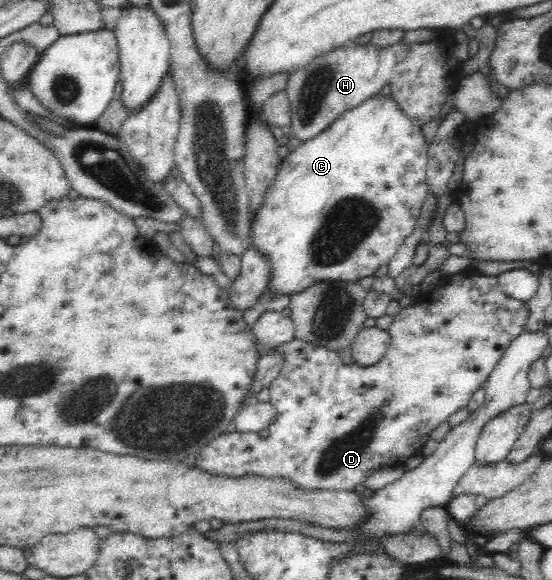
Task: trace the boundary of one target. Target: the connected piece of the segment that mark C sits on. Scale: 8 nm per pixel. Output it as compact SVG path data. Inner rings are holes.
M381 93L374 94L372 98L364 100L354 108L343 112L338 119L319 136L306 140L301 143L296 150L290 151L290 154L281 162L272 186L268 188L266 196L264 196L264 206L258 209L255 219L251 222L251 231L253 232L253 246L250 247L241 258L242 272L235 281L231 282L228 289L230 302L238 310L246 310L246 308L256 307L258 305L258 296L265 291L272 294L292 294L292 292L302 292L304 288L308 288L314 282L320 280L338 280L344 282L358 282L361 278L374 276L378 268L387 265L390 259L396 254L396 251L405 238L408 238L414 228L416 221L422 212L427 190L427 147L429 144L421 132L421 127L404 114L404 111L396 104L393 96L384 96Z

